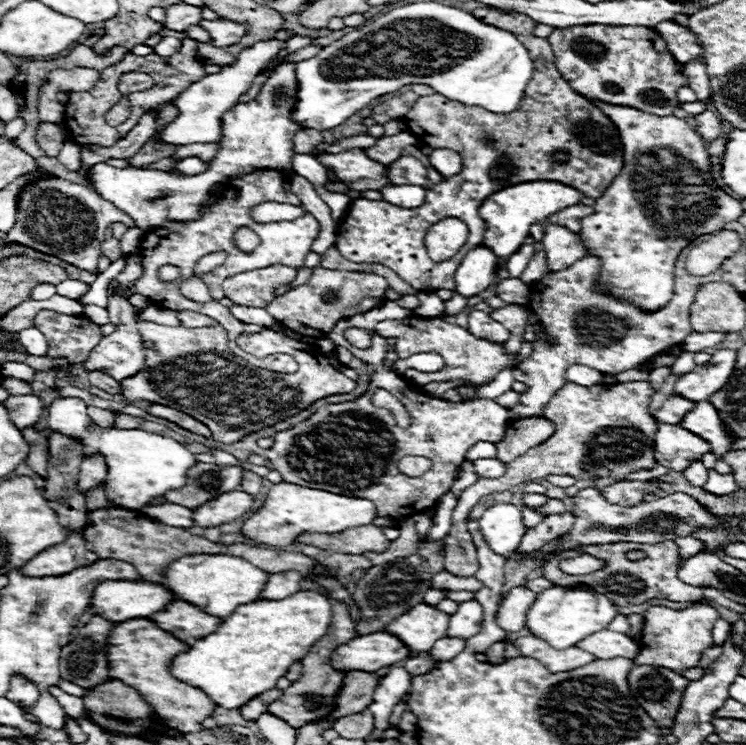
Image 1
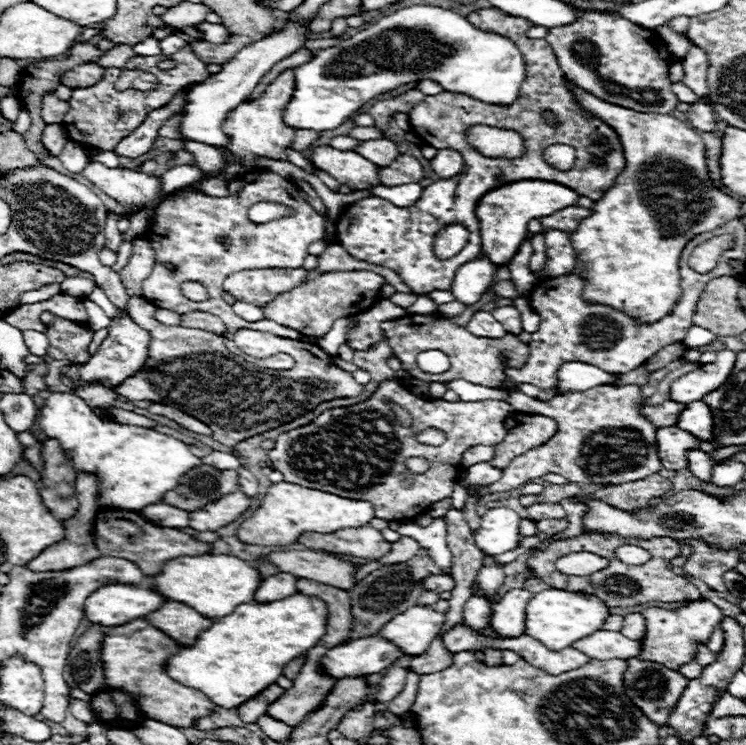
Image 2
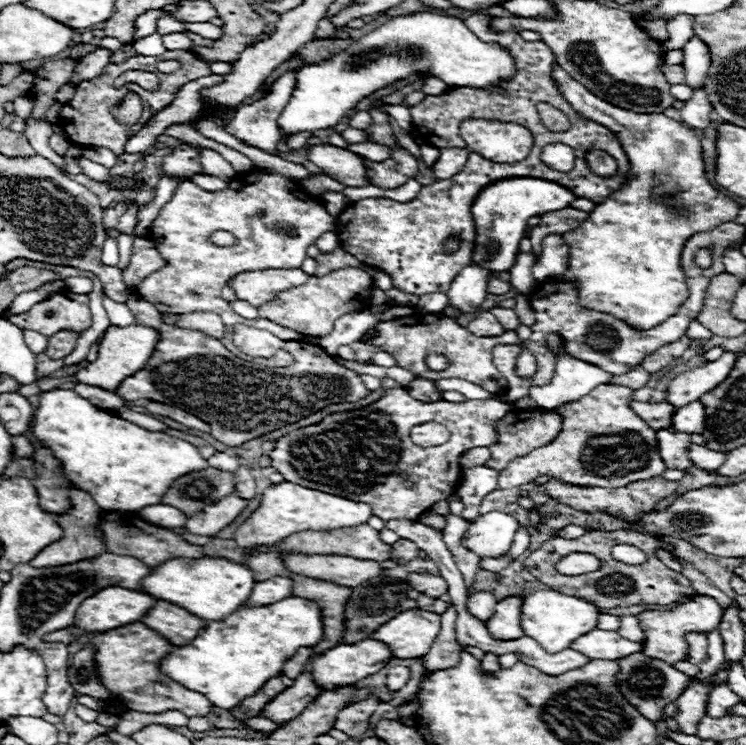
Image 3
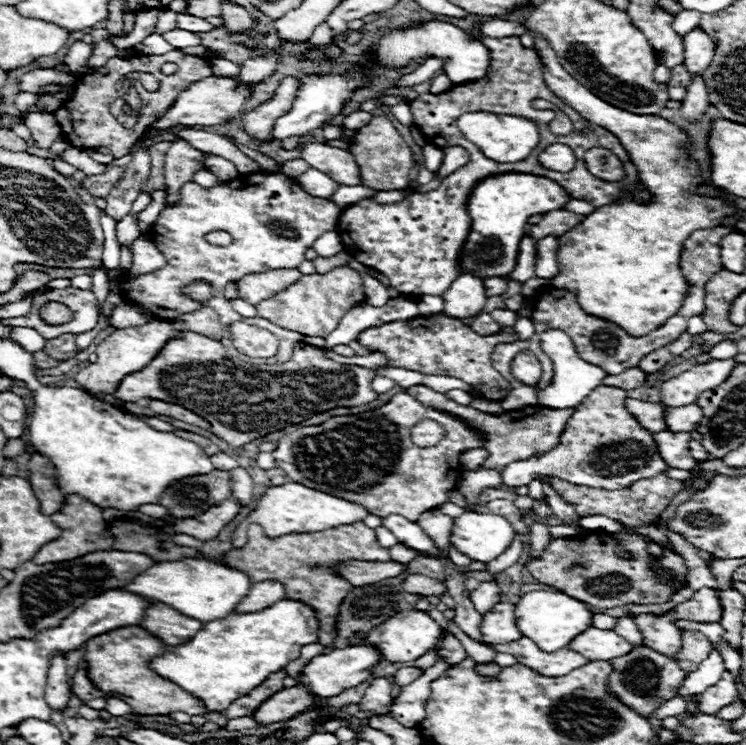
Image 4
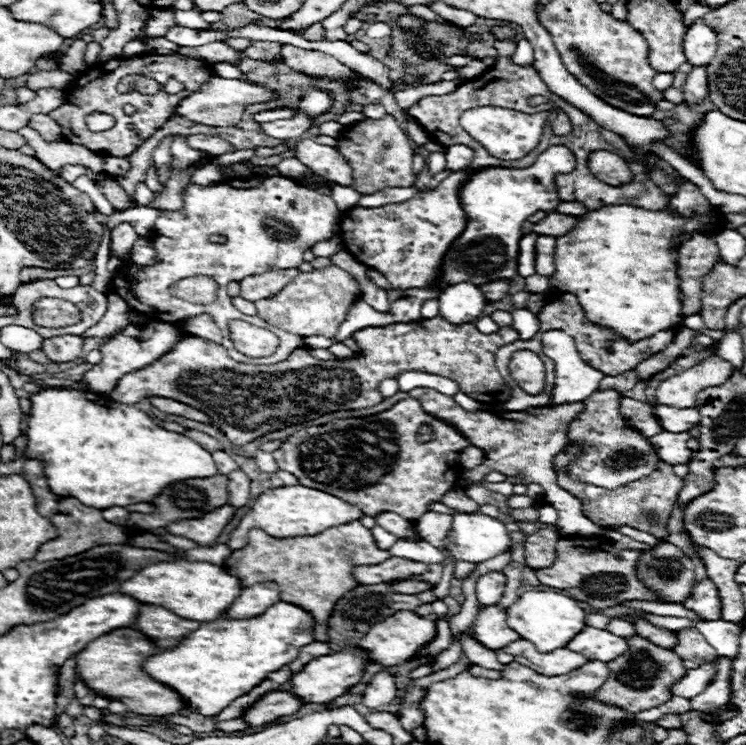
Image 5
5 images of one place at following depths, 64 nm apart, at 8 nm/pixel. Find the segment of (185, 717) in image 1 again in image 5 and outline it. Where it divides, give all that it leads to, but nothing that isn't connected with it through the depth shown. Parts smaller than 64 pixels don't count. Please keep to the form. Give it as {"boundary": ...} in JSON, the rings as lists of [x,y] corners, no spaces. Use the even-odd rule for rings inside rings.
{"boundary":[[[120,628],[98,640],[92,640],[78,654],[78,676],[100,696],[124,702],[128,710],[134,714],[170,716],[186,708],[182,696],[178,696],[174,688],[166,688],[166,684],[158,684],[158,680],[142,672],[142,664],[146,662],[146,658],[158,652],[160,648],[142,632],[134,628]]]}

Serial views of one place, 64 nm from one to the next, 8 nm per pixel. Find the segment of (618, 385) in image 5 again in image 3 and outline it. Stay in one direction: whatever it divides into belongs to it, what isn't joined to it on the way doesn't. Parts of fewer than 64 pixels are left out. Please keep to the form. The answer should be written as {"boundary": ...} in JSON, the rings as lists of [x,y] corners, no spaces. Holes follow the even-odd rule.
{"boundary":[[[638,366],[638,368],[632,368],[626,374],[614,376],[610,380],[610,384],[620,384],[620,386],[628,386],[628,388],[636,390],[636,388],[642,388],[648,382],[648,378],[650,378],[650,372],[646,372],[642,366]]]}

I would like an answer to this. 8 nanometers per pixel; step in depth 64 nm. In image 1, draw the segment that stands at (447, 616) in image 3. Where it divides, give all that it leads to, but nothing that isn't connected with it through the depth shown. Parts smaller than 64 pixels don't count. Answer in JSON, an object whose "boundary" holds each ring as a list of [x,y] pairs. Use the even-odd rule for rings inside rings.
{"boundary":[[[648,380],[640,382],[622,382],[622,384],[598,384],[598,388],[578,388],[576,384],[566,384],[544,408],[544,418],[552,420],[556,426],[556,432],[536,450],[528,450],[524,456],[518,456],[510,464],[506,464],[506,474],[494,480],[482,480],[478,478],[472,486],[468,486],[460,494],[460,502],[454,510],[452,528],[446,538],[446,556],[444,556],[444,568],[458,574],[458,576],[472,576],[478,570],[478,558],[476,558],[476,546],[472,542],[472,536],[466,528],[466,514],[468,510],[486,494],[504,492],[518,484],[524,484],[528,480],[544,478],[548,474],[568,474],[578,480],[594,480],[594,478],[606,478],[614,476],[618,480],[624,480],[624,476],[636,468],[650,468],[654,460],[654,432],[658,430],[658,422],[648,414],[648,404],[654,394],[654,388]],[[414,654],[410,656],[406,662],[404,662],[404,668],[412,674],[412,676],[418,676],[418,674],[424,674],[428,668],[434,668],[436,664],[430,662],[430,658],[426,654]]]}

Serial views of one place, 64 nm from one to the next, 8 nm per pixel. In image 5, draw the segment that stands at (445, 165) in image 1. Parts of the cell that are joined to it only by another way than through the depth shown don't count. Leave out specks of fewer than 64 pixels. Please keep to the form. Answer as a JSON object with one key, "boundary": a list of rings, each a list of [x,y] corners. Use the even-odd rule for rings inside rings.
{"boundary":[[[464,144],[448,146],[446,148],[446,170],[454,172],[460,168],[466,168],[472,162],[472,156],[474,156],[474,152]]]}

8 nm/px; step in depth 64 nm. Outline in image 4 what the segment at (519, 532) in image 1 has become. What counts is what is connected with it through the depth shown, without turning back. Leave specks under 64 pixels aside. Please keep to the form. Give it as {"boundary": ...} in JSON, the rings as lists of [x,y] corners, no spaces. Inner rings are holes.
{"boundary":[[[464,512],[454,518],[454,546],[478,562],[490,562],[500,556],[514,538],[512,524],[498,514]]]}

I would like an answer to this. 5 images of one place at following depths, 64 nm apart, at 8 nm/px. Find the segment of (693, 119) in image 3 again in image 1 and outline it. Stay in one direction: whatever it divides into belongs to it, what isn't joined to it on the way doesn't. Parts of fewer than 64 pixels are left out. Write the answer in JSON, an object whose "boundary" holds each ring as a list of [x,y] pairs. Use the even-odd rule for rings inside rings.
{"boundary":[[[706,110],[706,112],[696,116],[696,132],[706,142],[712,142],[712,140],[716,140],[722,134],[722,122],[720,122],[720,118],[714,112]]]}

